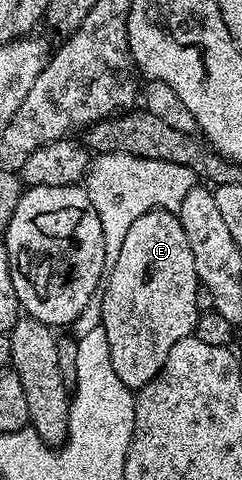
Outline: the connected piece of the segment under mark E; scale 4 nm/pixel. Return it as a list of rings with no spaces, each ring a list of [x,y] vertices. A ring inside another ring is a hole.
[[[152,208],[147,214],[142,214],[140,218],[135,218],[135,223],[131,225],[131,230],[127,230],[127,234],[123,238],[123,246],[119,250],[119,259],[116,260],[113,268],[108,269],[107,279],[104,281],[103,291],[99,296],[99,304],[101,300],[99,327],[107,334],[111,366],[115,370],[115,374],[119,374],[121,381],[131,390],[140,390],[147,382],[154,380],[161,373],[161,367],[167,362],[167,354],[171,354],[171,346],[175,346],[175,342],[179,342],[183,338],[194,335],[194,328],[199,315],[196,308],[198,285],[199,281],[195,274],[195,258],[191,255],[191,242],[187,242],[187,234],[181,225],[180,215],[176,211],[167,208]]]

